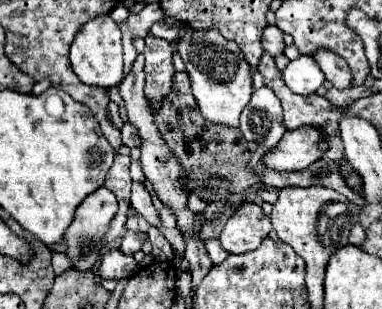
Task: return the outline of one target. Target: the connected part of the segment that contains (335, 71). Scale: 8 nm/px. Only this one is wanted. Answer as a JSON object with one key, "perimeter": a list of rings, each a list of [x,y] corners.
{"perimeter":[[[319,48],[311,56],[317,62],[317,66],[323,70],[325,78],[331,80],[335,88],[347,88],[349,86],[349,82],[351,82],[349,66],[347,66],[347,62],[341,56],[331,52],[329,48],[325,48],[325,50]]]}

